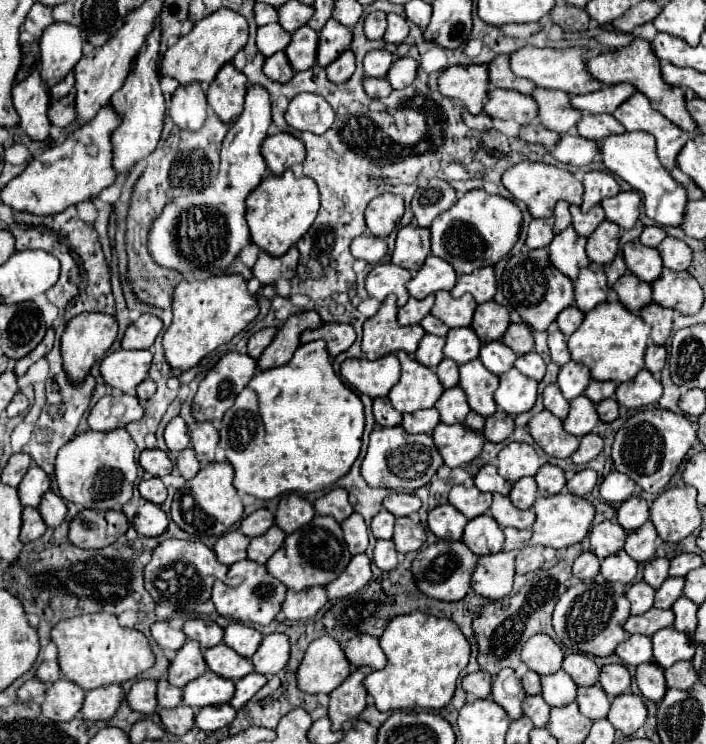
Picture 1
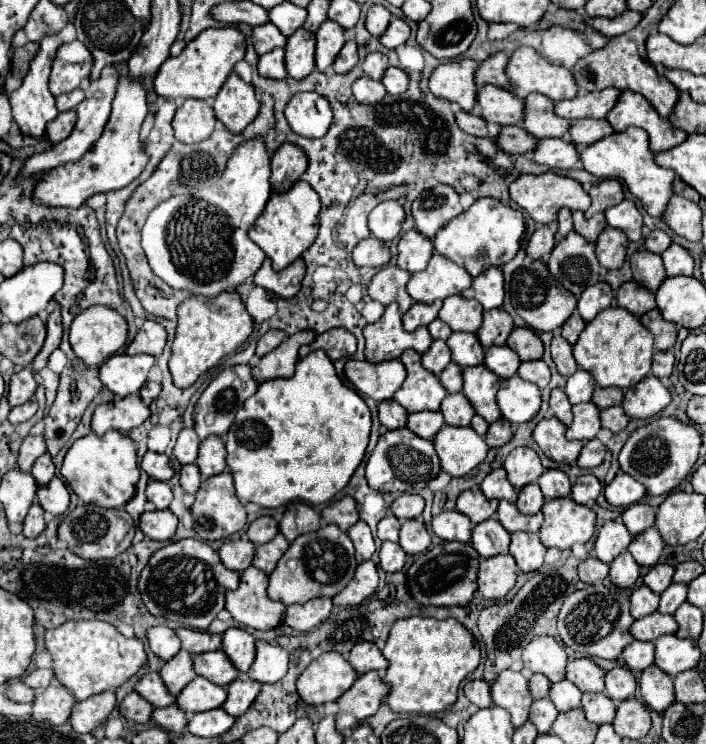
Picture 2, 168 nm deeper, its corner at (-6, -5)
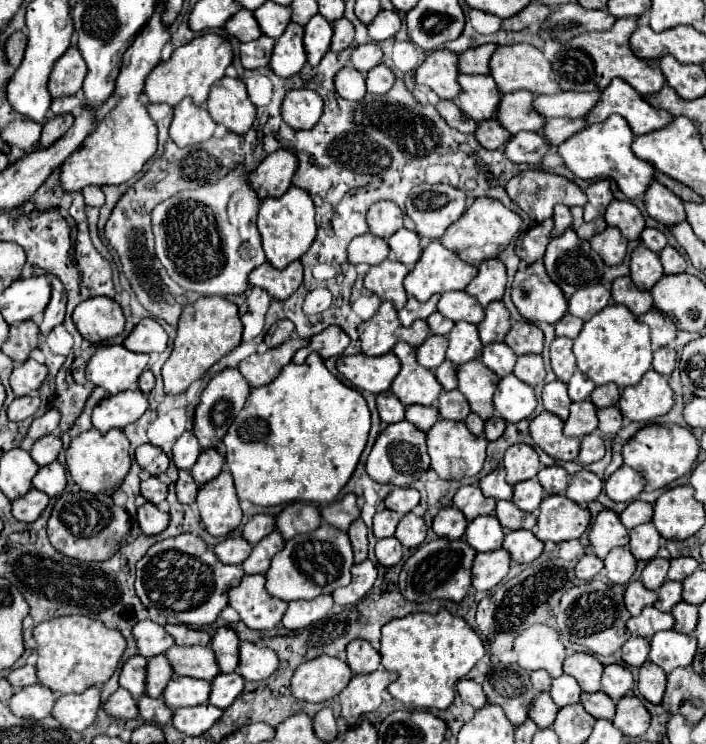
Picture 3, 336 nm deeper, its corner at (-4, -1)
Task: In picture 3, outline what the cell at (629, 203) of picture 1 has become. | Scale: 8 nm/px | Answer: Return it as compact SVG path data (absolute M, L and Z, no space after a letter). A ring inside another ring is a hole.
M614 200L606 210L608 226L614 226L622 232L626 240L638 240L640 232L644 230L644 216L642 212L628 200Z

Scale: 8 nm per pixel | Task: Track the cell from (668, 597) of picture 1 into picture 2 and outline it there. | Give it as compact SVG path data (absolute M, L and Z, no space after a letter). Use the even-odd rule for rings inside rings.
M672 582L662 594L660 594L660 608L662 614L672 614L672 610L678 610L686 602L686 584Z

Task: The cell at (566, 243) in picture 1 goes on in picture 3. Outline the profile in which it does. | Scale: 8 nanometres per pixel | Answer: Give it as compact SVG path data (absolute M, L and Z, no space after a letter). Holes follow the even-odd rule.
M568 228L562 236L550 240L546 254L544 254L544 266L546 266L548 276L560 286L560 290L564 292L566 298L570 298L582 286L598 284L604 276L602 258L590 248L590 244L586 240L580 240L572 228Z

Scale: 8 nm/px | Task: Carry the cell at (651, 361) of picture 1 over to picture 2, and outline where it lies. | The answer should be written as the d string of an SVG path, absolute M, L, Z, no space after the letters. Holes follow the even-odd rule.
M668 350L668 352L656 352L654 354L652 372L658 378L670 378L672 370L674 370L674 354L672 354L672 350Z

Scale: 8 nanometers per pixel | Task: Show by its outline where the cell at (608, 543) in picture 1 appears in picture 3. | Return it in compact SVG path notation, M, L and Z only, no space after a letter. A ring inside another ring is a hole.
M602 510L588 532L590 546L598 558L606 558L606 554L616 546L628 544L628 530L622 526L620 518L612 510Z

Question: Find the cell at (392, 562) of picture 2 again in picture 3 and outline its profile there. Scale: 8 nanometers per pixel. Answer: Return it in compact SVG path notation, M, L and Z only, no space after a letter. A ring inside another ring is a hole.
M382 538L376 542L376 558L382 566L390 568L394 564L398 564L402 560L402 544L398 542L398 538Z

